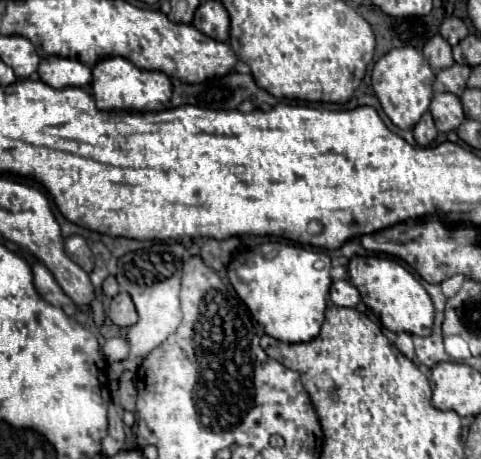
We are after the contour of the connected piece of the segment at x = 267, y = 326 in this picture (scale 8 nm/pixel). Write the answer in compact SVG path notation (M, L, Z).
M264 243L242 249L228 265L228 279L264 331L284 343L310 341L320 333L330 289L330 257L298 245Z

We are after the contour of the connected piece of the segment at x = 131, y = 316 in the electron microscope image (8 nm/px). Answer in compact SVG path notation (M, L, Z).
M120 291L112 299L108 307L108 319L118 327L132 327L138 321L138 313L132 303L132 297L126 291Z

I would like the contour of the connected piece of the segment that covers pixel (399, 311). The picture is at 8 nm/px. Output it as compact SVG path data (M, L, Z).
M387 256L354 257L348 265L348 275L350 275L350 283L360 291L360 297L362 297L364 305L380 319L384 329L388 329L392 333L404 331L408 335L420 335L420 337L428 337L432 333L432 325L434 325L432 299L428 297L426 289L396 259Z

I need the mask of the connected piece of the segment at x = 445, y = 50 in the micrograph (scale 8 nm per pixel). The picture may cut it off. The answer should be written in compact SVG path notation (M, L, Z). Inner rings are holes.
M434 35L426 45L424 45L424 57L428 59L430 67L434 71L440 71L440 69L446 69L446 67L452 67L454 65L454 59L452 59L452 47L448 45L446 39L442 39L440 35Z

